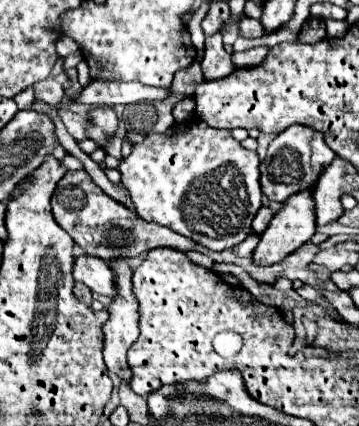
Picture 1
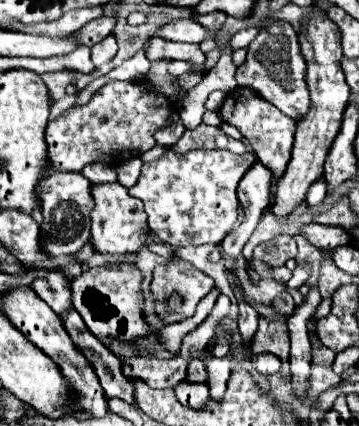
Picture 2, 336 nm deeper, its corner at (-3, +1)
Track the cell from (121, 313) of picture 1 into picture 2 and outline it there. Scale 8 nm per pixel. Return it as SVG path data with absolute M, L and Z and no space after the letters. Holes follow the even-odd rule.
M119 182L93 184L91 194L95 200L95 206L91 210L91 242L95 250L103 254L105 260L127 260L129 252L143 248L145 238L149 234L147 214L143 210L141 200L131 198L127 188Z

